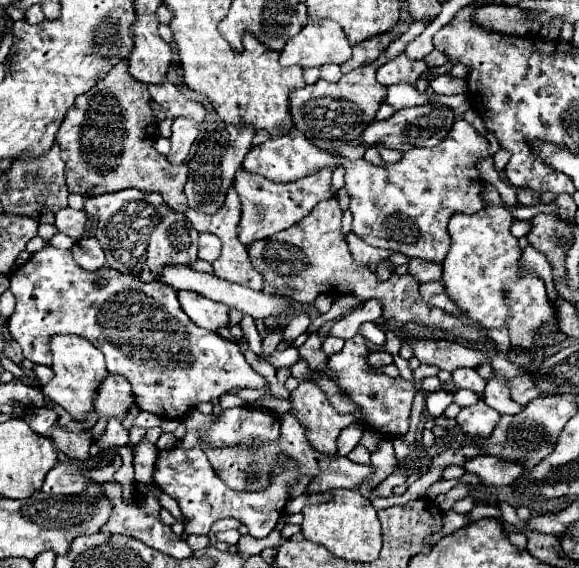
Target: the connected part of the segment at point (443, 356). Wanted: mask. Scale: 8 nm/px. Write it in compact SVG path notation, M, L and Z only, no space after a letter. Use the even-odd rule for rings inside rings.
M418 340L414 344L414 356L422 364L430 364L446 372L452 372L460 366L476 368L488 360L488 354L484 350L450 340Z

